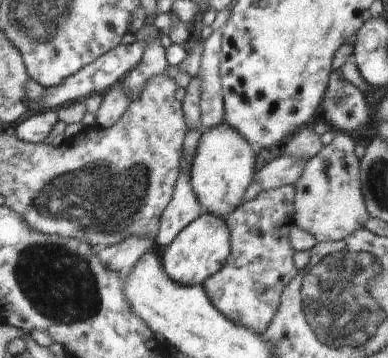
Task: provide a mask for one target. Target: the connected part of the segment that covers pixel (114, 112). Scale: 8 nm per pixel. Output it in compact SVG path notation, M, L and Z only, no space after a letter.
M123 80L119 81L113 88L104 92L103 101L95 113L98 126L105 128L111 126L129 108L132 98L122 86Z

